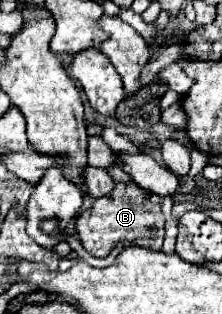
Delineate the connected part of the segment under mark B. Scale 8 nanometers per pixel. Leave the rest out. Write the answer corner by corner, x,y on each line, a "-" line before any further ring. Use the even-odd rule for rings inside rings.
117,182
115,190
109,196
97,198
93,208
85,210
77,218
77,236
83,248
97,258
109,256
113,246
117,246
119,242
161,250
163,236
165,236
165,216
161,212
161,196
155,196
137,184

